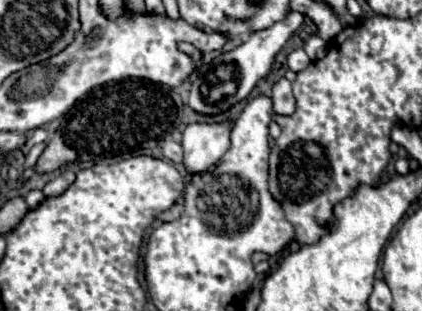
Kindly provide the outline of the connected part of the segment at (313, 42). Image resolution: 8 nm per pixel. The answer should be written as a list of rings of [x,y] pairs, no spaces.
[[[311,35],[307,41],[305,41],[305,53],[309,55],[311,61],[317,61],[317,59],[323,59],[327,55],[327,43],[317,37],[317,35]]]

